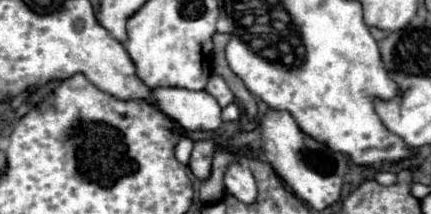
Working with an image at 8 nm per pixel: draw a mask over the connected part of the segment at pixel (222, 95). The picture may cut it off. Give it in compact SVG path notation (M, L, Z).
M212 74L212 76L210 76L208 86L206 86L206 92L212 94L212 96L218 100L218 104L220 104L222 108L226 108L230 102L234 102L234 94L232 94L232 90L226 86L224 78L218 76L218 74Z

